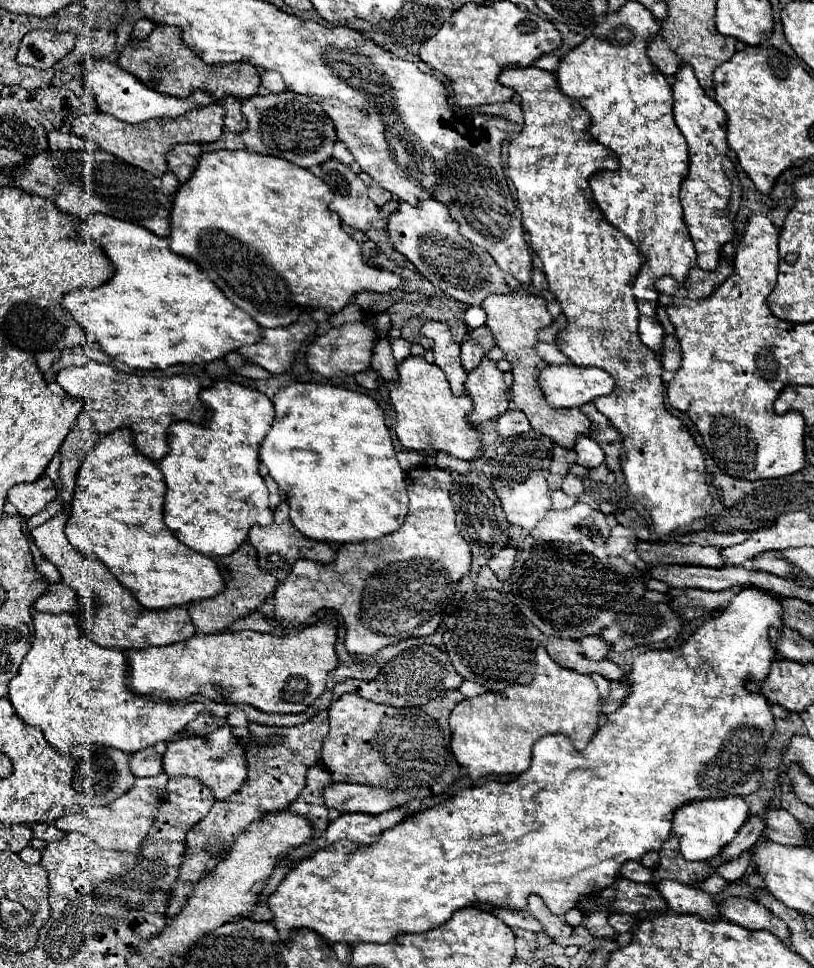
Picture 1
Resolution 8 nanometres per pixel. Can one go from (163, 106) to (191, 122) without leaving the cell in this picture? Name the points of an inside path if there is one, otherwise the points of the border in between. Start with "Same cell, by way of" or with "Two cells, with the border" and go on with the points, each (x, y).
Two cells, with the border (110, 114), (125, 124), (137, 125), (145, 124), (146, 121), (156, 120), (157, 118), (175, 119), (192, 112), (194, 109), (216, 104), (220, 101)

